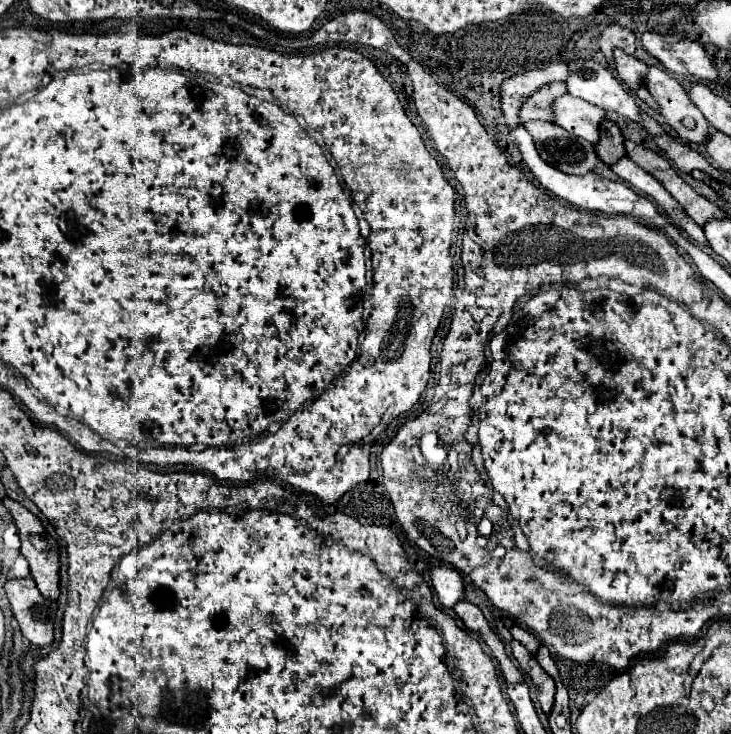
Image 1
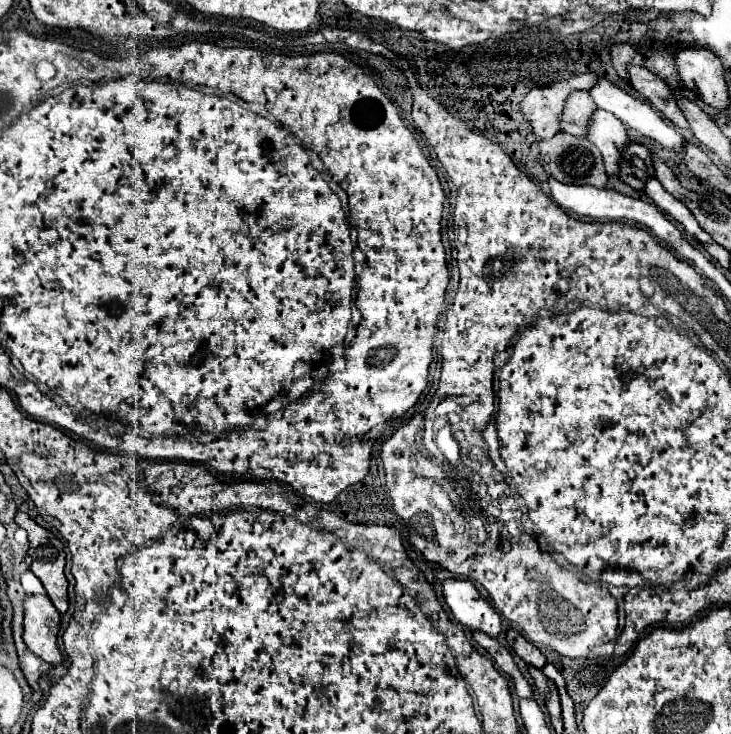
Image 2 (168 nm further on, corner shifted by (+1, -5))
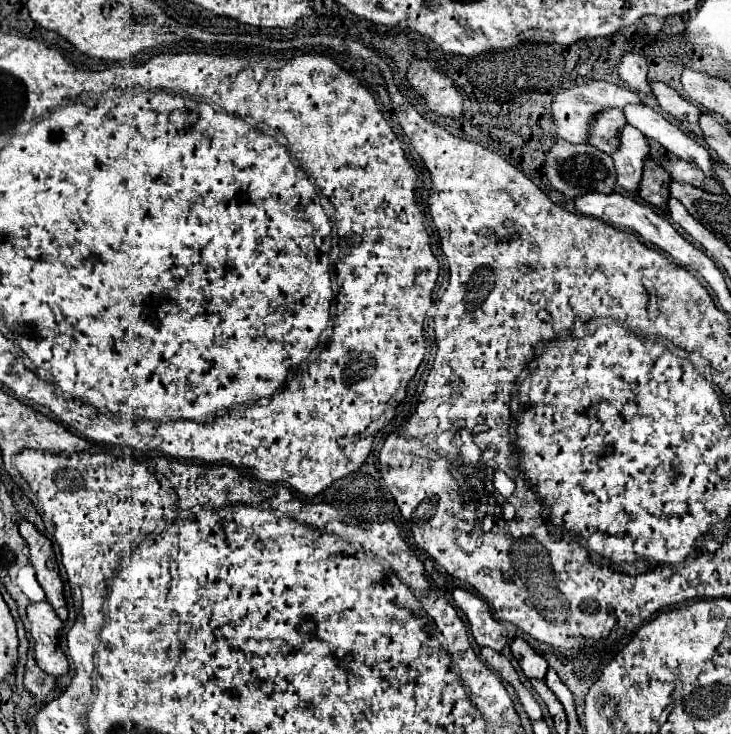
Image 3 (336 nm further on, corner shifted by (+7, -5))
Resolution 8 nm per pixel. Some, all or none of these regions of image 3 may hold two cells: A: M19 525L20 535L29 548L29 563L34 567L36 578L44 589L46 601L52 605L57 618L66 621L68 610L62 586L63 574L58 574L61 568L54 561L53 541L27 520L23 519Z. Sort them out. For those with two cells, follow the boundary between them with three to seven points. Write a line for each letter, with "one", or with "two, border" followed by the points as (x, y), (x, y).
A: one

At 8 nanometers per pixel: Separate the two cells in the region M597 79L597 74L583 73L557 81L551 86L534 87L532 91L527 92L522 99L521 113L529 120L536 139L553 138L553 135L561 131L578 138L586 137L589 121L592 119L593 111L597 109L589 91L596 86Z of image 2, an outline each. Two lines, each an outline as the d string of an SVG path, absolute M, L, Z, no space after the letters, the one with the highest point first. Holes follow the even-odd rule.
M583 73L527 92L522 99L521 113L529 120L536 139L545 140L560 133L565 99L577 91L590 91L597 79L597 74Z
M577 91L565 99L561 115L561 131L574 137L586 137L589 121L597 109L589 91Z

